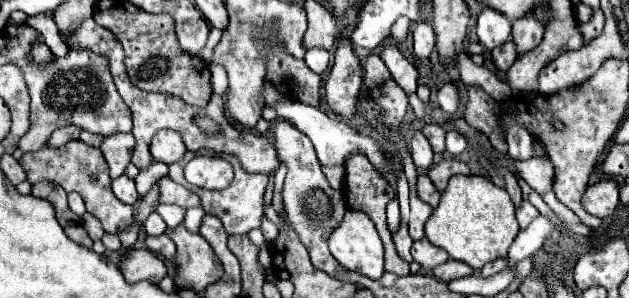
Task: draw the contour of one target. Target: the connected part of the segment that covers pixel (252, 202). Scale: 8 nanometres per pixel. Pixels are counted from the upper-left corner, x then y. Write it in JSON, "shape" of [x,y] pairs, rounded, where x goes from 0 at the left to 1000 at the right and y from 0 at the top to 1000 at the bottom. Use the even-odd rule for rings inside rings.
{"shape":[[[299,507],[289,540],[273,547],[267,594],[270,594],[273,607],[293,621],[296,634],[315,648],[318,668],[321,668],[324,708],[328,708],[328,715],[337,715],[340,728],[347,728],[347,735],[353,742],[353,755],[356,755],[356,768],[359,768],[362,789],[388,789],[388,782],[394,782],[394,775],[413,762],[413,735],[417,735],[417,721],[420,721],[420,708],[417,708],[420,668],[417,668],[417,661],[420,661],[420,641],[423,641],[426,594],[423,594],[423,587],[410,587],[410,581],[391,581],[391,574],[385,574],[385,554],[382,554],[378,534],[372,534],[372,520],[356,520],[356,534],[362,534],[362,540],[369,547],[369,560],[372,560],[372,607],[369,607],[359,634],[353,634],[353,641],[315,634],[312,621],[302,621],[302,614],[293,601],[293,554],[296,554],[302,534],[308,534],[308,527],[312,527],[312,513],[302,513],[302,507]]]}

